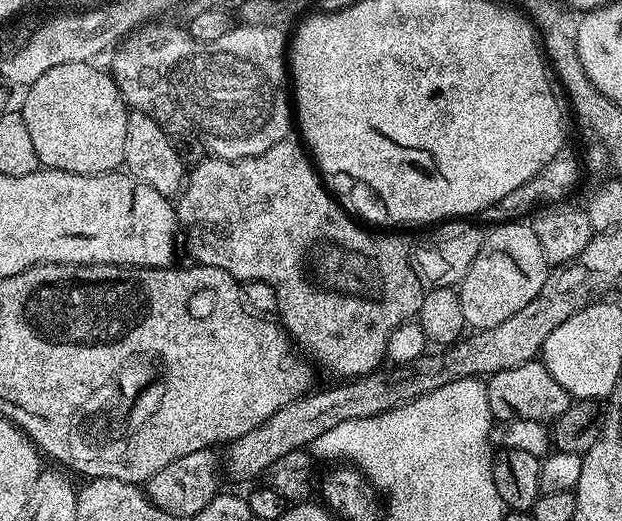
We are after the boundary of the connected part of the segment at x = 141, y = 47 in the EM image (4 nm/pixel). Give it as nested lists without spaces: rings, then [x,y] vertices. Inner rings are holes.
[[[146,25],[135,30],[133,34],[122,40],[120,46],[113,52],[114,67],[112,74],[114,84],[120,89],[127,108],[144,113],[156,120],[171,136],[176,133],[192,133],[201,139],[211,156],[219,159],[243,159],[256,157],[264,153],[264,149],[272,149],[281,139],[287,138],[292,131],[292,103],[288,98],[288,39],[281,27],[251,27],[247,25],[231,26],[230,32],[220,36],[211,43],[201,43],[190,36],[189,30],[178,27],[158,27],[162,25]]]

